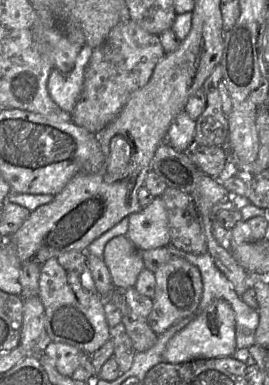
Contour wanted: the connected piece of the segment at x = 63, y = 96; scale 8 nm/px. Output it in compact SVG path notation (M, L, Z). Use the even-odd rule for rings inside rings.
M84 45L79 52L74 68L67 74L64 74L56 69L52 69L48 82L47 89L51 99L63 111L71 113L80 97L85 68L92 55L93 48Z

